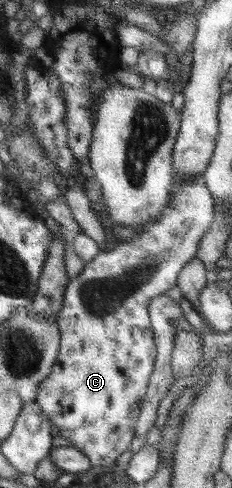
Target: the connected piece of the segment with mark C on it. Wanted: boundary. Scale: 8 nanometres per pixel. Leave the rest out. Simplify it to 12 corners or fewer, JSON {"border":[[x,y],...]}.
{"border":[[203,173],[69,280],[34,401],[94,467],[135,437],[148,305],[215,216]]}

